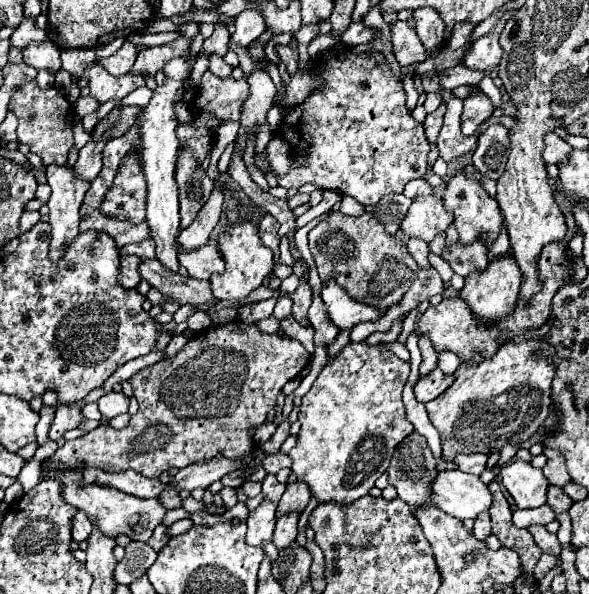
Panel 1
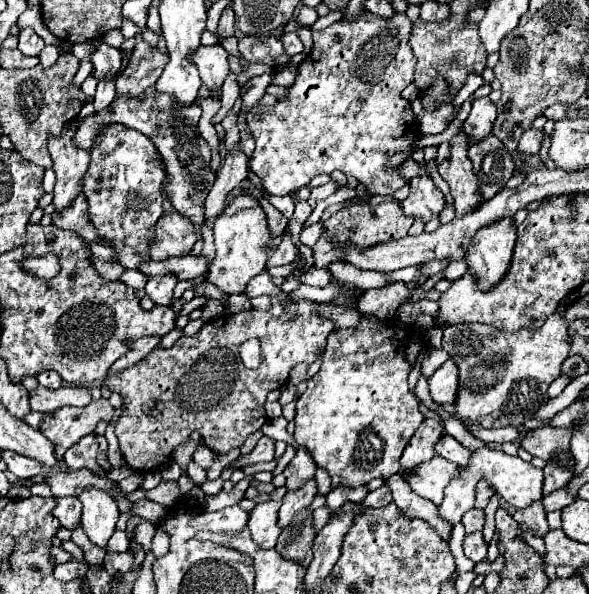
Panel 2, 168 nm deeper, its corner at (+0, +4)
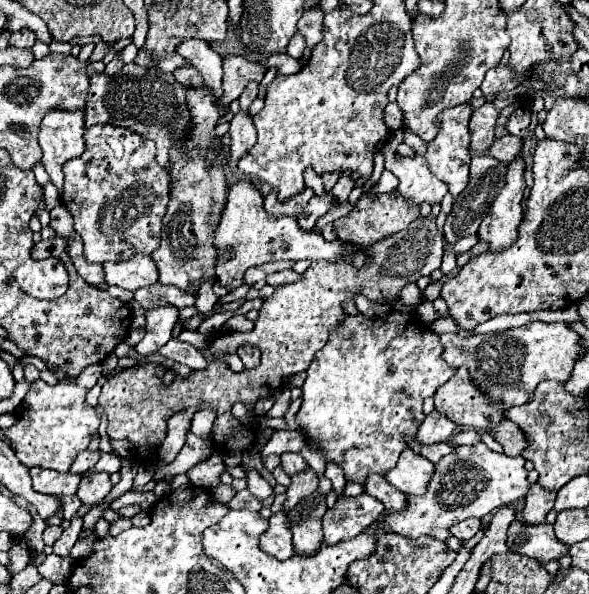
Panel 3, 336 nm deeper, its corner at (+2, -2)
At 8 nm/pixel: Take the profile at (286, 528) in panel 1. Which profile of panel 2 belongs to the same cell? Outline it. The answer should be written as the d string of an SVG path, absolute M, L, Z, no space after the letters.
M315 480L307 482L307 486L303 486L303 488L295 490L295 492L287 492L285 498L283 498L283 504L281 504L281 508L279 508L279 526L281 526L281 528L287 528L289 522L291 522L291 518L293 518L299 510L305 510L305 508L311 504L311 500L313 500L315 494L317 494Z

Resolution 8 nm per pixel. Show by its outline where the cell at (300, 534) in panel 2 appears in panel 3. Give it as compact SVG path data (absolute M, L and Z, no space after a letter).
M315 490L313 494L305 496L289 514L289 528L293 532L293 546L295 552L315 552L323 544L323 528L321 518L327 512L325 494Z

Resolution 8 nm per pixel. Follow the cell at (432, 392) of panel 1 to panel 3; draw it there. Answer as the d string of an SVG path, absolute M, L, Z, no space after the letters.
M461 366L435 394L435 408L441 408L441 412L445 412L455 424L475 428L477 432L489 430L493 424L501 422L501 406L499 400L487 400L485 394L477 390L465 366Z

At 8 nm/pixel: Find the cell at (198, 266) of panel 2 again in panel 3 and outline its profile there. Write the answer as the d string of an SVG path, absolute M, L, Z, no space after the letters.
M133 256L125 262L105 262L103 264L105 282L121 286L125 290L137 290L157 282L157 268L151 256Z

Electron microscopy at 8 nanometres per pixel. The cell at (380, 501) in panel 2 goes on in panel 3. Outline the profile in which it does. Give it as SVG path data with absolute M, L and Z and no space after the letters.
M359 494L355 498L341 496L335 502L335 506L329 508L323 516L325 544L333 546L341 540L349 540L361 534L367 526L371 526L377 520L377 516L383 510L385 506L369 494Z

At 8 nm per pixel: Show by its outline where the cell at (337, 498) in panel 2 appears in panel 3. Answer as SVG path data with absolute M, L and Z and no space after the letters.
M329 462L329 464L327 464L327 470L325 470L325 476L331 480L333 490L337 490L337 494L343 496L343 486L347 484L347 480L345 480L345 476L343 476L341 466L337 466L335 462Z

